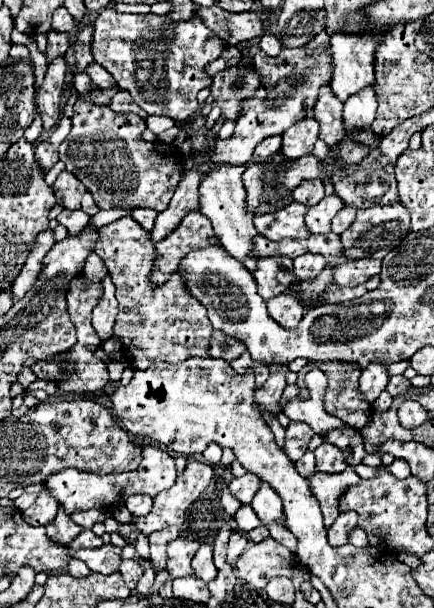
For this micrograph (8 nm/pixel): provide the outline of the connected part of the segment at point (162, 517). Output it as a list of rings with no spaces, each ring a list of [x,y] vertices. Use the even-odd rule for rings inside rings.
[[[190,460],[184,468],[184,472],[176,478],[174,486],[170,490],[162,490],[156,498],[154,498],[154,504],[152,504],[152,510],[148,516],[144,518],[134,518],[134,526],[128,526],[128,524],[122,524],[120,528],[120,534],[128,540],[128,542],[134,542],[136,540],[136,532],[142,532],[142,534],[152,534],[156,530],[162,530],[162,526],[170,526],[170,524],[182,524],[184,522],[184,510],[204,492],[204,488],[210,484],[210,480],[214,478],[214,468],[210,464],[204,464],[204,462],[198,462],[198,460]]]

